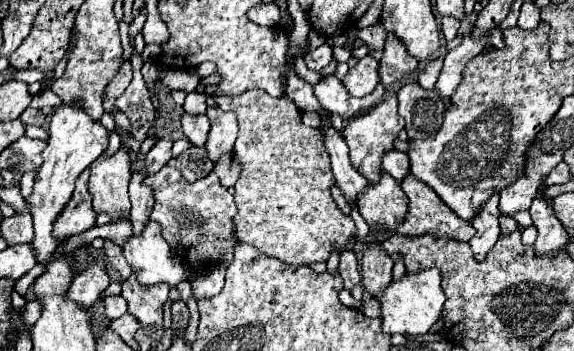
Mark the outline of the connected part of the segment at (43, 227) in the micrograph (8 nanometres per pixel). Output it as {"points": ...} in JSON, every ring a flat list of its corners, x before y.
{"points":[[63,103,55,109,51,117,51,127,49,127,49,143,47,143,47,149,43,151,45,161,37,171,33,193,27,197,27,205,35,227,31,247,35,251,37,263,47,263,63,243,63,239,57,239,53,235,53,223,65,209,67,201,73,197,75,181,79,179,79,175,107,149,107,145,109,145,107,129,101,123,91,121,91,117,87,117,87,113,79,109,79,105]]}

